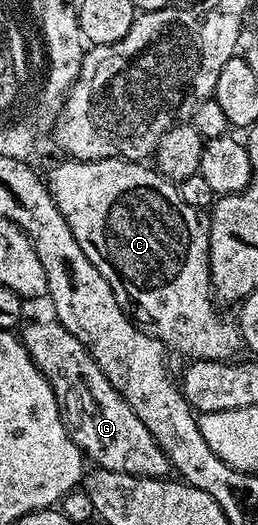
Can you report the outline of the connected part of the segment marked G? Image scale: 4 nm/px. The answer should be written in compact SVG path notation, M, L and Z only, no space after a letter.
M55 319L32 320L26 324L19 329L20 340L46 382L50 382L64 428L85 457L95 467L106 470L131 476L167 477L170 465L166 454L156 445L150 430L142 426L142 418L138 418L122 394L110 386L106 374L102 374L86 346Z

